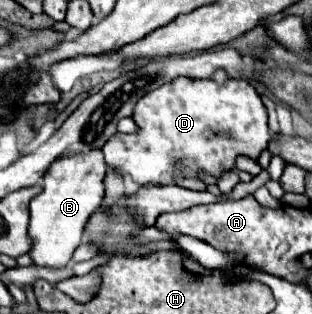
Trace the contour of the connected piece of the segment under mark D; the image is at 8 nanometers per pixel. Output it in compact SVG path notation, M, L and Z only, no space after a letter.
M177 78L139 98L131 118L137 124L137 132L111 136L103 146L103 154L113 172L131 176L139 186L173 184L177 166L181 168L183 178L201 178L201 174L219 178L223 172L231 172L235 168L235 160L239 156L247 156L257 162L261 152L267 150L267 144L273 140L267 124L267 108L261 104L257 90L247 80L225 80L223 84L217 84L215 80Z

